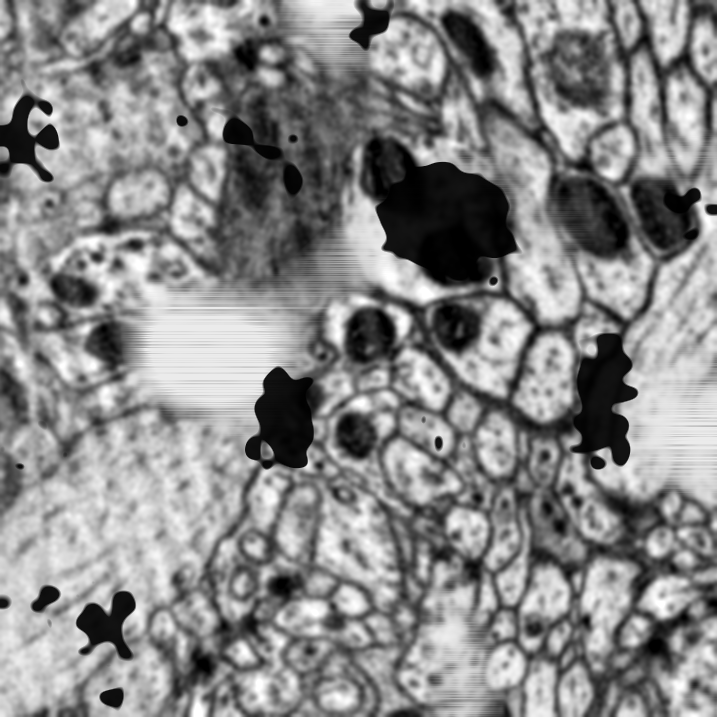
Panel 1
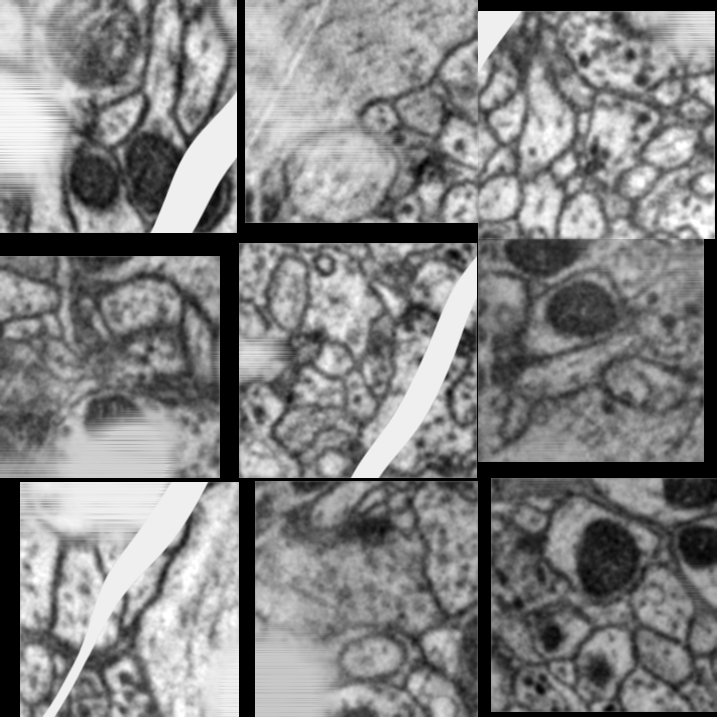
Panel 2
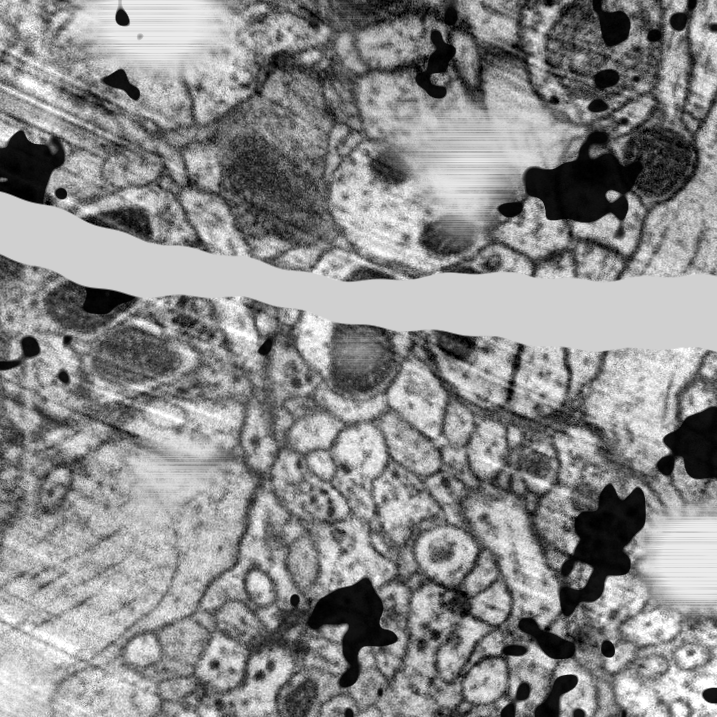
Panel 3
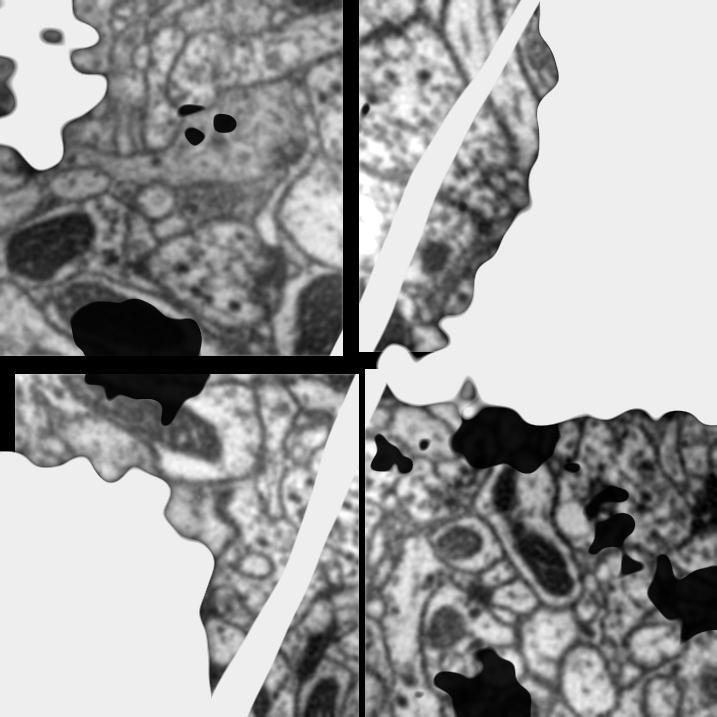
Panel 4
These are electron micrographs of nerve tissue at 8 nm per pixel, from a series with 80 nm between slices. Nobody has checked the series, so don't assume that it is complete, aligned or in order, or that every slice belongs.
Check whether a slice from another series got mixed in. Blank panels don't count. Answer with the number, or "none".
none

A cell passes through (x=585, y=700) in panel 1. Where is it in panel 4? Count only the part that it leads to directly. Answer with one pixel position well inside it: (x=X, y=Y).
(x=587, y=687)

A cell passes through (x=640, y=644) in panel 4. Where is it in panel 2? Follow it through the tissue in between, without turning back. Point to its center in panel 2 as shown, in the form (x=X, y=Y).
(x=674, y=147)

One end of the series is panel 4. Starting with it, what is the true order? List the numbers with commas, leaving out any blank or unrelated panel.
4, 3, 2, 1

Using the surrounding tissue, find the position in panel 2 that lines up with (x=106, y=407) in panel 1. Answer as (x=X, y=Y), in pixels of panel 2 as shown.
(x=562, y=380)

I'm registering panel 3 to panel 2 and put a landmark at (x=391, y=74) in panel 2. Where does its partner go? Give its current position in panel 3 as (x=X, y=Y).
(x=159, y=604)

